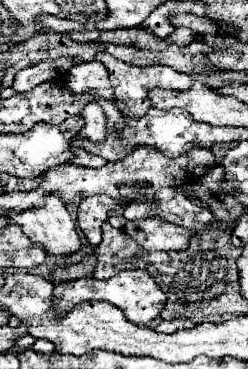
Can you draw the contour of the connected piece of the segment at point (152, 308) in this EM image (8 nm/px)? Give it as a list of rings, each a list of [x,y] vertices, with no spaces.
[[[124,270],[110,280],[78,278],[70,282],[60,282],[54,286],[54,292],[52,292],[52,308],[56,310],[58,316],[68,314],[74,306],[80,306],[80,302],[92,302],[92,300],[104,300],[104,302],[118,306],[124,312],[124,316],[136,326],[150,326],[150,322],[158,318],[160,310],[164,308],[166,296],[158,288],[154,278],[142,270]]]

